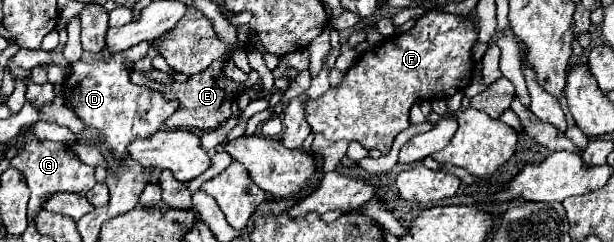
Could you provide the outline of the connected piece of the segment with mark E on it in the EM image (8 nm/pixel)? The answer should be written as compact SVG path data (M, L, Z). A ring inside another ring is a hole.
M156 42L150 45L147 55L135 62L134 70L130 74L130 79L134 84L145 85L149 89L159 91L163 93L163 97L167 97L167 101L173 101L177 97L177 111L165 121L165 125L169 129L201 129L201 131L211 131L211 129L217 129L219 123L227 121L231 117L231 101L233 101L233 93L241 87L239 83L235 81L225 81L223 79L223 73L221 73L221 64L225 61L214 61L211 66L207 68L207 71L199 73L199 75L191 75L187 83L179 83L174 81L173 85L161 85L155 82L151 82L145 77L145 72L153 69L152 60L159 53L155 49L157 48ZM221 62L221 63L220 63Z

